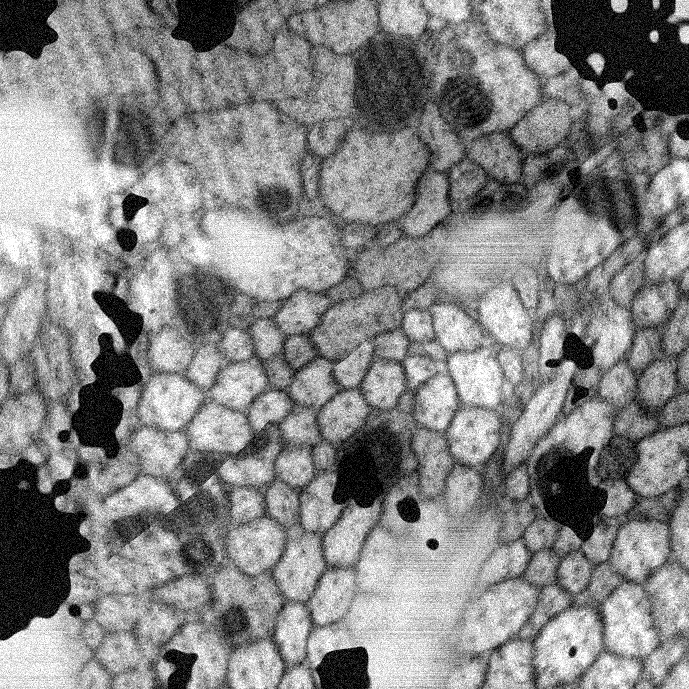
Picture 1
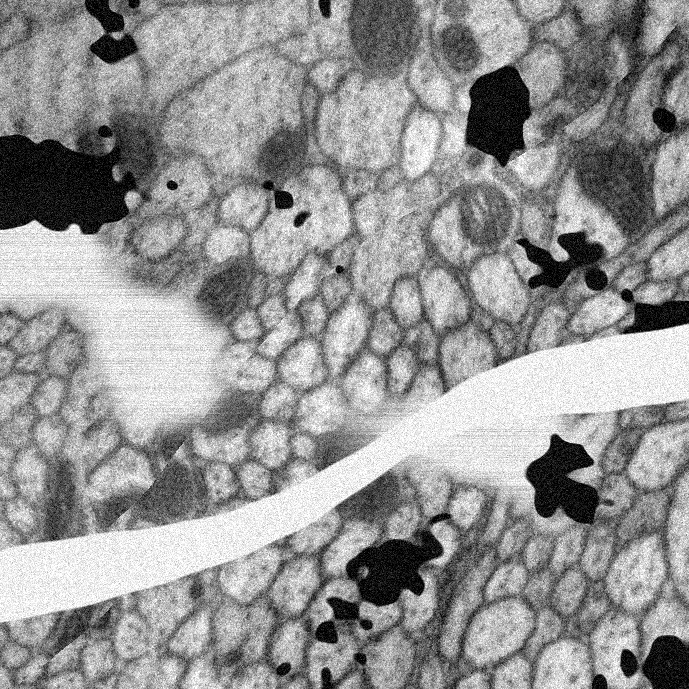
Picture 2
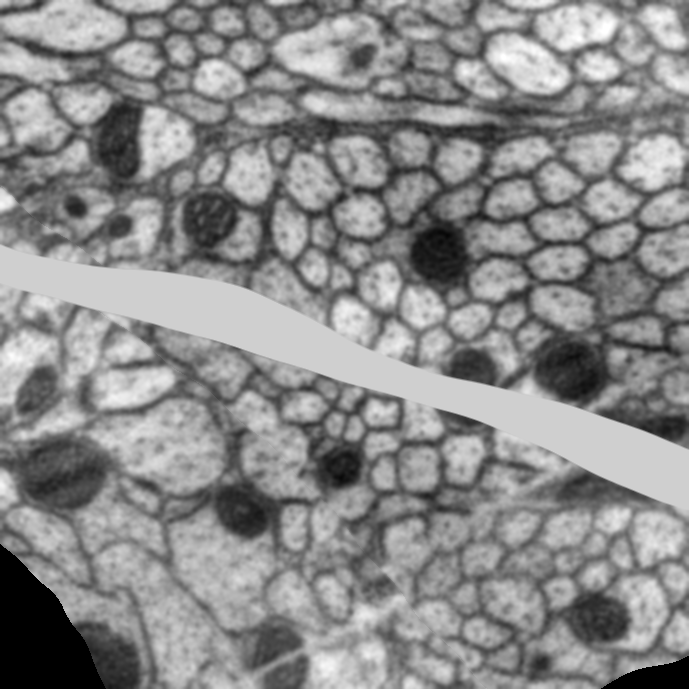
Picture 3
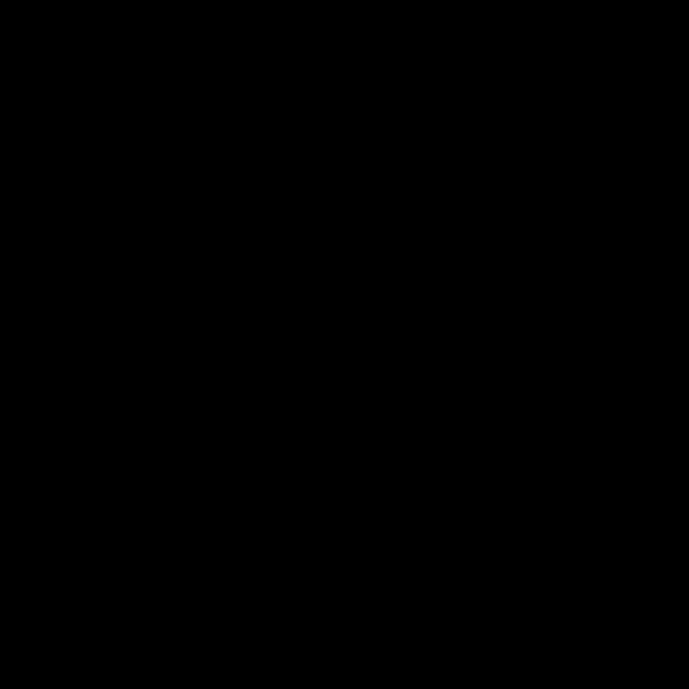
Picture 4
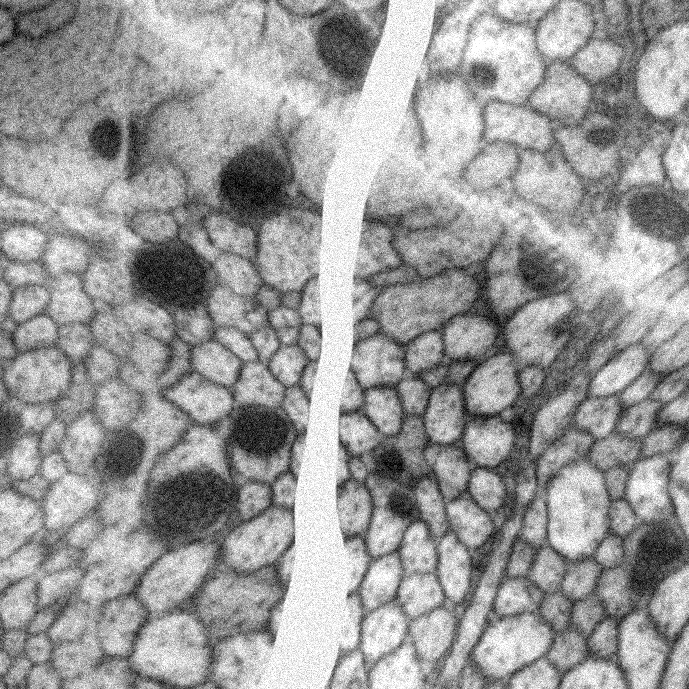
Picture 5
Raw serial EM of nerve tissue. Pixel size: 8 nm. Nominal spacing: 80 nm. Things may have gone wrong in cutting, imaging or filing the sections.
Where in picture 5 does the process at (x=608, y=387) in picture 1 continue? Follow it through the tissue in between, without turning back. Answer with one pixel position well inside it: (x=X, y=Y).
(x=600, y=417)

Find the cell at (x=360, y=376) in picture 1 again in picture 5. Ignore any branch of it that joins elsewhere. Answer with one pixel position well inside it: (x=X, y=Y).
(x=378, y=362)

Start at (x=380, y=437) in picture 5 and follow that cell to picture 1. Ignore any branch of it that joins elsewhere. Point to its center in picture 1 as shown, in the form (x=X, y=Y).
(x=347, y=414)

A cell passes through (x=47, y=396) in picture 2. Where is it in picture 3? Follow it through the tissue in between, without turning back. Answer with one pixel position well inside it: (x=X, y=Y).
(x=479, y=560)

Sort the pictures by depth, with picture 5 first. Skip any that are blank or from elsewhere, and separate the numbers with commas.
5, 3, 2, 1

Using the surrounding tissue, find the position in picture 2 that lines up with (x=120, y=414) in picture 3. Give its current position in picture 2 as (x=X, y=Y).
(x=403, y=106)

